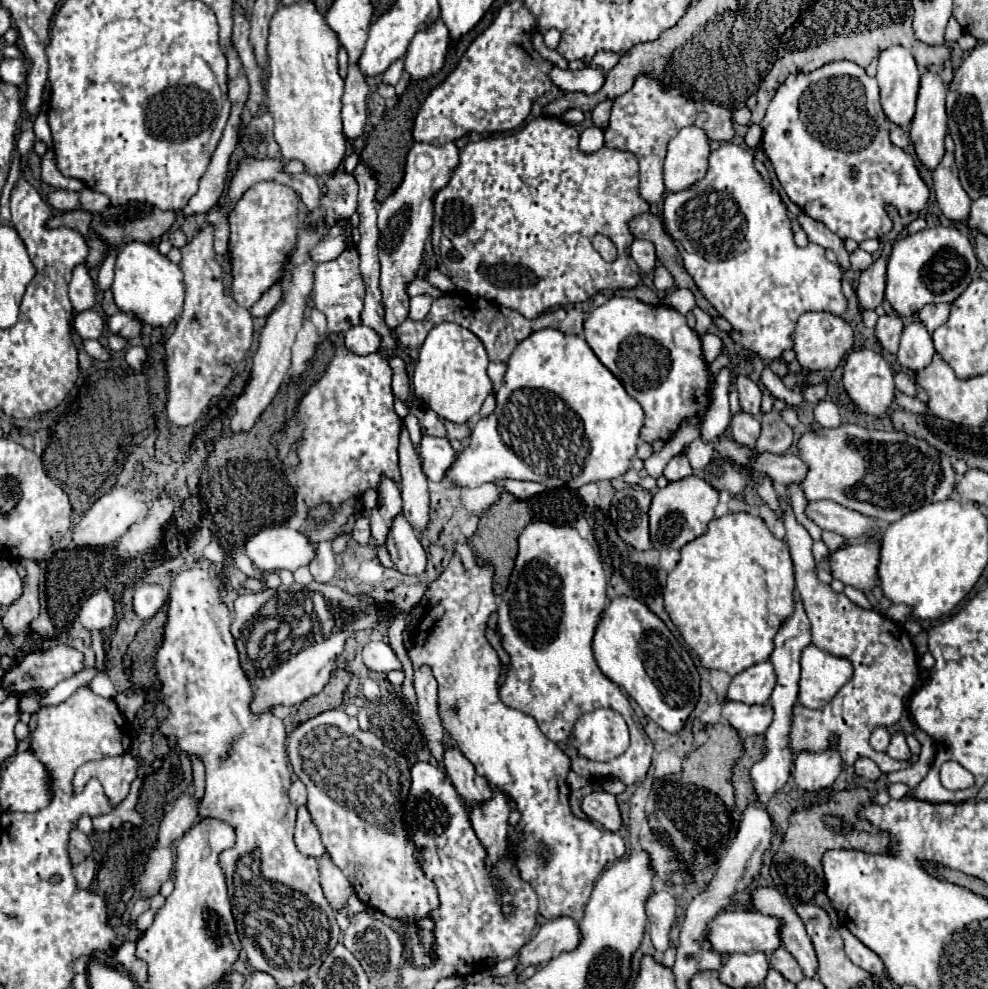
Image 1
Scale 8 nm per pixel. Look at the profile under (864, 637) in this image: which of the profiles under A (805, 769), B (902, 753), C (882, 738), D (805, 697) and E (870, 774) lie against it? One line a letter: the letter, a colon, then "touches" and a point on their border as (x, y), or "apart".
A: touches (824, 751)
B: touches (896, 759)
C: touches (869, 740)
D: touches (840, 687)
E: touches (869, 759)

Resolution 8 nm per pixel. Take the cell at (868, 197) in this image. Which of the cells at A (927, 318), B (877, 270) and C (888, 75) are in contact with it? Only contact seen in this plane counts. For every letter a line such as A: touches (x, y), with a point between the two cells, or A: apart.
A: apart
B: apart
C: touches (880, 102)

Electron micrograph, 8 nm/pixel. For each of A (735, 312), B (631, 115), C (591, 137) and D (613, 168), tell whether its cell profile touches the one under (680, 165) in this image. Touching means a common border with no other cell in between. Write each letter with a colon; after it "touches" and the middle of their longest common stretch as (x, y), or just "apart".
A: touches (693, 183)
B: touches (669, 142)
C: apart
D: apart

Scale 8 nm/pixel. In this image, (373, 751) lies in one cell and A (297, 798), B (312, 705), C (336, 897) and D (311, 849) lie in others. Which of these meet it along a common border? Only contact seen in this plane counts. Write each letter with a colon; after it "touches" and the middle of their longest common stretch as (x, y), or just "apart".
A: touches (305, 787)
B: touches (316, 715)
C: touches (340, 870)
D: touches (316, 828)

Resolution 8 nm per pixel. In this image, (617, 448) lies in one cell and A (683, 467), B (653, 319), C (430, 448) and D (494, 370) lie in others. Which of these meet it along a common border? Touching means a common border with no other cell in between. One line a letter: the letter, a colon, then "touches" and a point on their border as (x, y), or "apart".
A: apart
B: touches (619, 381)
C: touches (450, 467)
D: touches (502, 377)

